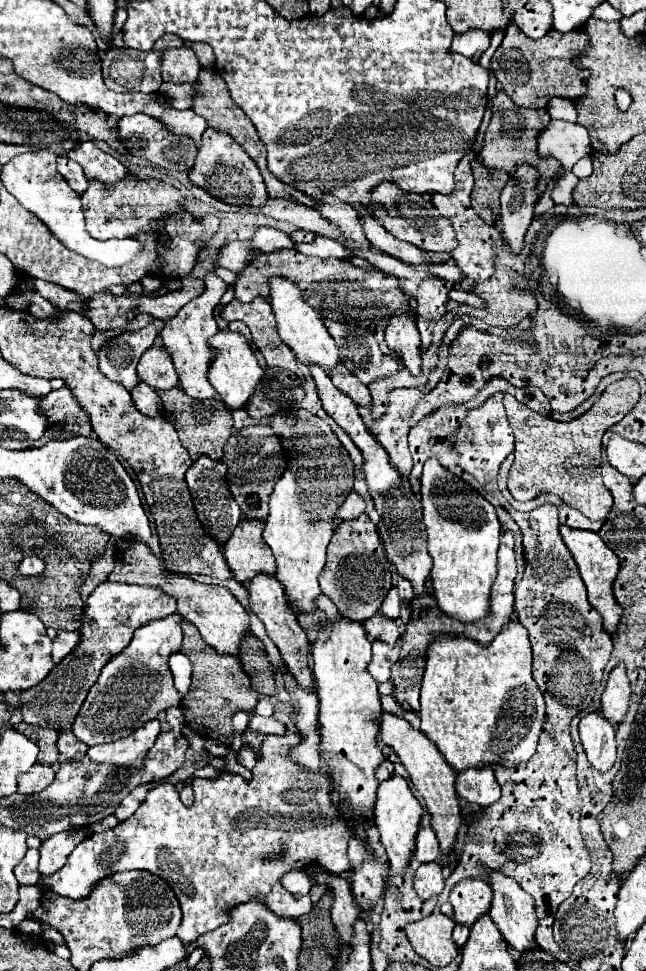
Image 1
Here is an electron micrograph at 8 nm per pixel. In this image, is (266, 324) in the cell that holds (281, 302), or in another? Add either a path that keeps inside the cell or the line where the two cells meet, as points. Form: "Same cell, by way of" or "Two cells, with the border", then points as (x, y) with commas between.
Two cells, with the border (267, 298), (268, 303), (272, 306), (277, 330), (282, 341), (292, 349), (297, 362), (302, 366)

